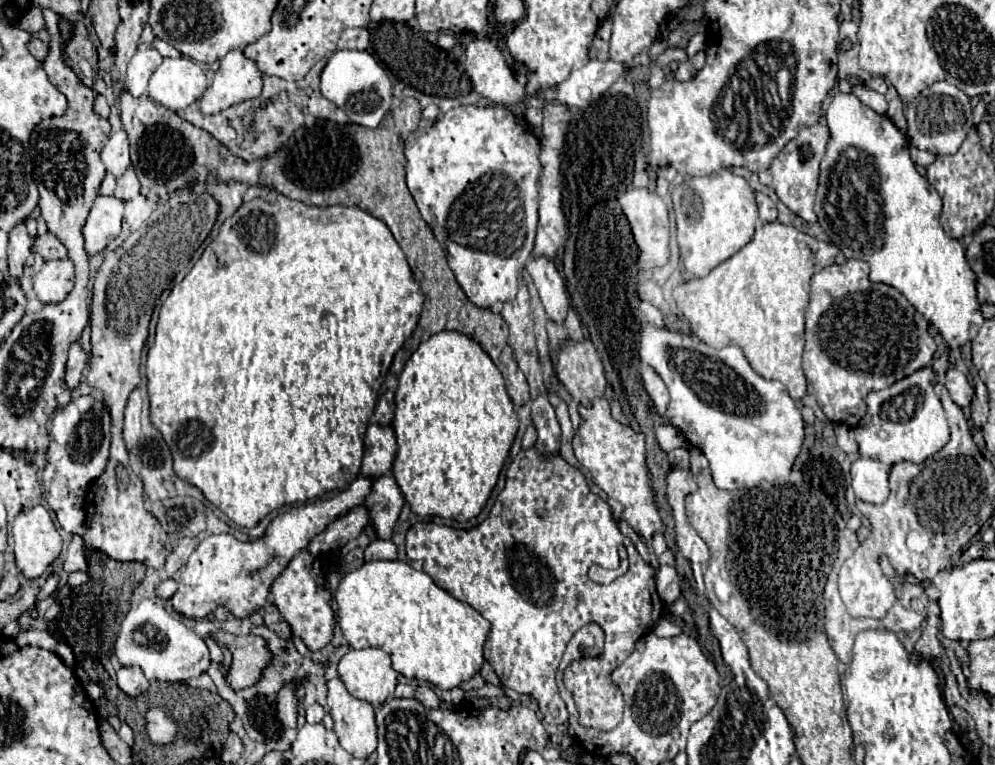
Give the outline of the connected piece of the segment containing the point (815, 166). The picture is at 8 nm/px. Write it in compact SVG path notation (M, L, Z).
M818 122L814 126L804 126L800 128L798 136L790 140L780 154L774 158L770 172L772 172L772 188L780 202L788 206L792 212L796 212L802 220L806 222L816 222L816 212L814 212L814 196L818 188L818 174L820 174L820 162L826 152L826 144L830 140L828 126L824 122Z

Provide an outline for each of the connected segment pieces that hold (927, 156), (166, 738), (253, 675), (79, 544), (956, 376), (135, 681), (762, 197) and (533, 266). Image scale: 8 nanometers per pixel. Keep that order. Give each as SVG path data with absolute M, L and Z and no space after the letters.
M910 146L910 158L912 158L912 162L918 164L918 166L930 166L936 156L930 154L930 152L924 152L924 150L918 150L918 148Z
M150 706L146 712L146 734L152 744L172 744L176 740L176 720L164 706Z
M218 630L216 642L224 644L232 652L232 664L224 674L230 688L242 690L258 682L260 670L270 658L266 642L260 636L232 636Z
M74 536L74 540L70 542L68 546L68 552L66 552L66 558L64 558L64 570L70 574L70 572L86 572L88 566L86 566L86 558L84 558L84 542L80 536Z
M948 368L946 372L946 388L950 392L950 398L960 406L960 408L968 408L974 396L974 388L968 384L966 376L958 370L958 368Z
M120 668L120 670L118 670L118 688L120 688L124 694L136 698L136 696L140 696L142 692L146 692L148 686L150 686L150 684L148 684L146 676L140 672L140 668Z
M756 192L756 202L758 202L758 212L760 212L760 220L762 222L776 222L778 218L778 210L776 204L762 192Z
M534 256L526 264L526 270L540 292L540 300L546 308L546 316L556 322L562 322L566 318L570 300L564 286L564 278L556 270L554 260L548 256Z

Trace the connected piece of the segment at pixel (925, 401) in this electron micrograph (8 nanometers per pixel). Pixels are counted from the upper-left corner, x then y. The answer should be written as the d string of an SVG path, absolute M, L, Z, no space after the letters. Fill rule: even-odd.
M922 368L904 380L898 380L890 388L870 392L866 396L866 416L856 426L858 450L866 458L880 460L888 466L898 462L922 464L926 458L942 450L950 440L950 428L938 396L934 394L934 374L930 368ZM884 404L884 418L882 418Z

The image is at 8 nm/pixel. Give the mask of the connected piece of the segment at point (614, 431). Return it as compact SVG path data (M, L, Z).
M606 398L592 400L592 406L578 406L582 424L574 436L574 454L584 468L590 470L592 480L610 498L616 498L624 510L622 518L648 542L656 530L660 530L660 516L656 514L650 478L644 458L644 436L636 434L632 428L622 426L610 416L610 404Z

